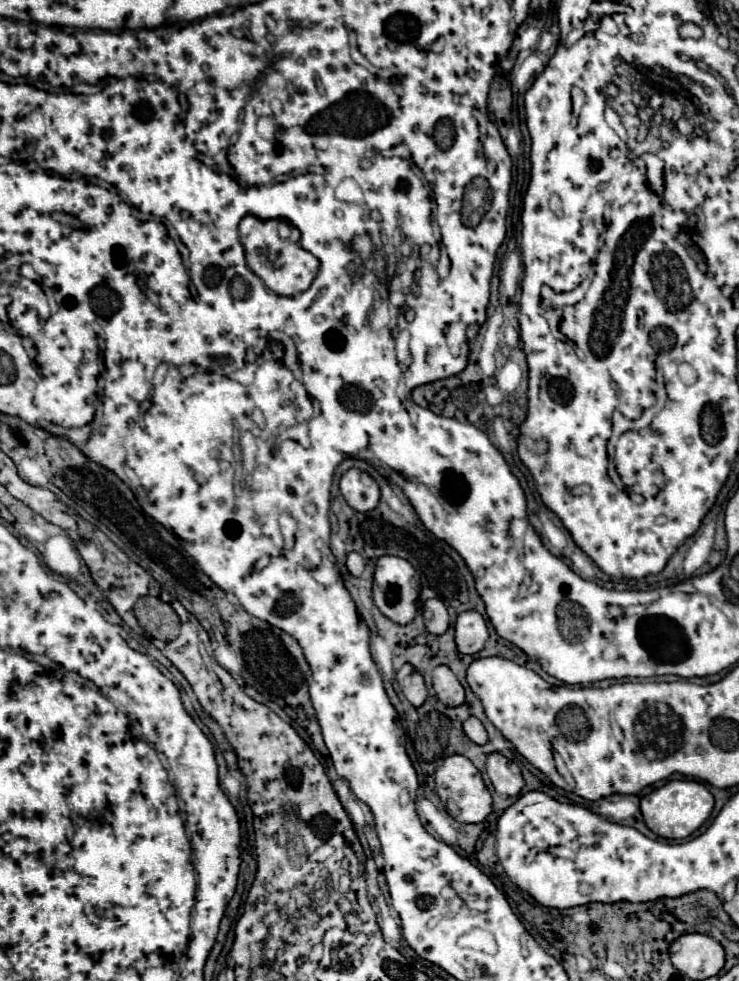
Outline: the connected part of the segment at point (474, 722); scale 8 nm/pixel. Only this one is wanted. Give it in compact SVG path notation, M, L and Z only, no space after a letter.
M468 717L464 721L464 733L476 743L476 745L484 745L488 741L488 733L484 729L484 725L476 719L476 717Z

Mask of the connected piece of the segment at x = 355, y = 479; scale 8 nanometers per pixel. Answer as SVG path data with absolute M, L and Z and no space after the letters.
M348 469L340 479L340 491L346 503L356 511L372 511L380 501L376 481L362 469Z

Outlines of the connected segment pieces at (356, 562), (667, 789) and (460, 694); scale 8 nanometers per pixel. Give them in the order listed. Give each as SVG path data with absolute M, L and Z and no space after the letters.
M350 553L350 555L348 555L346 565L348 565L348 571L350 571L354 577L360 577L360 575L362 575L362 571L364 571L366 561L364 561L364 557L362 557L362 555L358 555L358 553Z
M668 781L662 787L654 789L650 795L642 797L640 811L644 815L644 823L652 833L664 839L684 839L692 831L696 831L710 817L714 807L714 797L710 791L698 781Z
M440 665L434 669L434 683L432 683L436 697L450 707L458 707L464 703L464 687L456 679L456 675L446 667Z

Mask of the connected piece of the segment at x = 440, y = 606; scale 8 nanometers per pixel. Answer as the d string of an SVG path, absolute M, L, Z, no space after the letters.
M428 599L424 603L422 609L422 617L424 617L424 625L430 633L434 635L442 635L446 633L446 629L450 627L450 617L448 611L444 607L444 603L440 599Z

